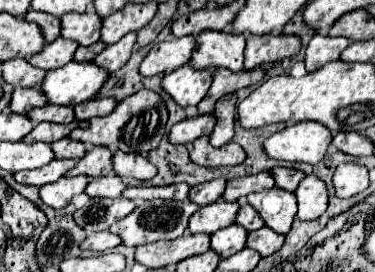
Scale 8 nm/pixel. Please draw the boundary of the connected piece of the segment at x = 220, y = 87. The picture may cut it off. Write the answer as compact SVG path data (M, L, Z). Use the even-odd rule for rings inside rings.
M220 68L214 72L214 82L208 90L208 94L204 96L204 100L200 100L198 104L198 112L204 114L204 112L212 112L214 110L214 104L220 96L224 94L230 94L230 92L236 92L240 88L246 88L246 86L252 86L256 82L262 80L264 76L264 68L254 68L254 70L240 70L240 72L228 72L226 68Z

